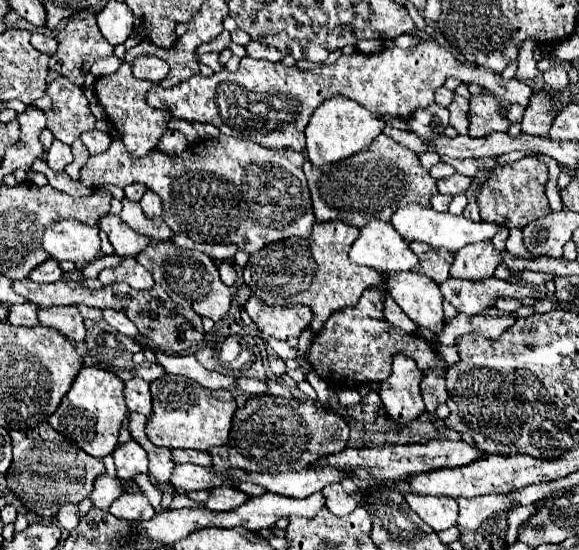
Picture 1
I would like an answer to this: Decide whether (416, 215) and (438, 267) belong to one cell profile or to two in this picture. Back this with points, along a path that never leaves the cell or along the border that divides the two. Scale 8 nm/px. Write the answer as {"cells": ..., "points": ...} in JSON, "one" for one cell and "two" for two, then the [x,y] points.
{"cells":"two","points":[[409,244],[414,241],[420,243],[427,243],[427,246],[433,248],[444,248],[445,250],[448,250],[450,251],[450,253],[454,254]]}

